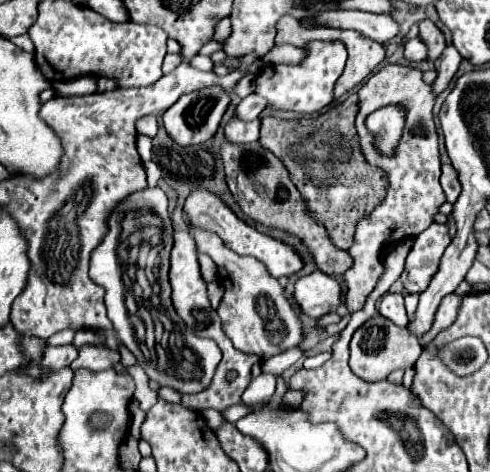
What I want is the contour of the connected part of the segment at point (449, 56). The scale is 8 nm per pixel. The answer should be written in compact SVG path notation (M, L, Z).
M448 45L442 55L436 59L436 71L438 71L438 77L434 81L434 91L436 93L442 93L450 79L454 77L454 73L458 71L458 65L462 63L462 55L458 55L458 49L454 45Z

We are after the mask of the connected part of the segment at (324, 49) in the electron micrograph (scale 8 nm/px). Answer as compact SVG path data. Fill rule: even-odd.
M312 41L306 49L308 49L308 57L304 59L304 63L272 67L272 85L264 89L258 87L258 93L268 99L270 107L308 115L308 113L322 111L334 101L334 83L344 71L346 47L342 47L342 43L338 41L334 43Z

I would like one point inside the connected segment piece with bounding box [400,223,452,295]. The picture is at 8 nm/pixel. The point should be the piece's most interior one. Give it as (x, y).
(422, 262)

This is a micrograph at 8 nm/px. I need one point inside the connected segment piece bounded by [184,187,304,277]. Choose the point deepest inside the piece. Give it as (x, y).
(204, 209)

